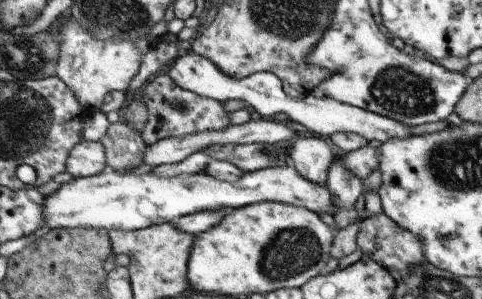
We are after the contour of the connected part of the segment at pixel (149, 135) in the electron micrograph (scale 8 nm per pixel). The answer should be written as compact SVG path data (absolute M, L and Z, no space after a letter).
M166 71L159 73L145 85L141 91L143 100L148 107L149 119L142 131L143 139L148 146L165 138L196 134L199 132L223 131L231 127L231 117L225 111L222 101L179 87Z

